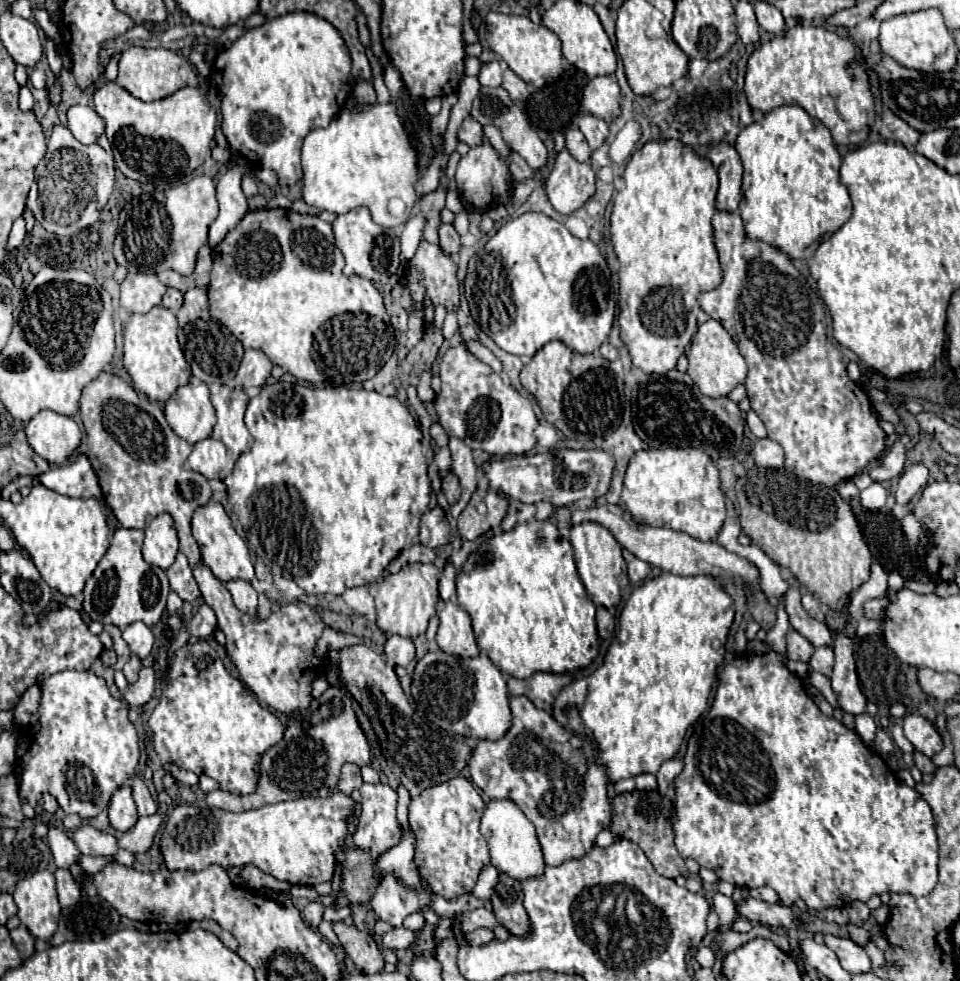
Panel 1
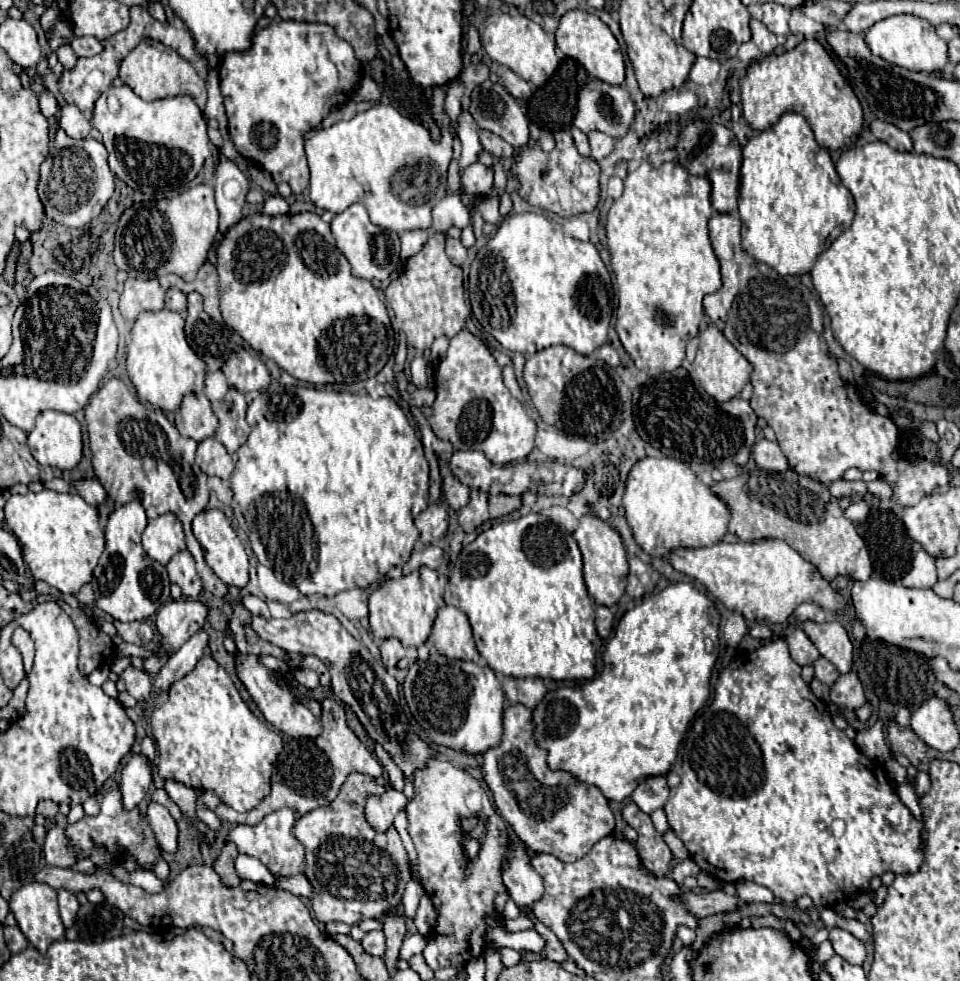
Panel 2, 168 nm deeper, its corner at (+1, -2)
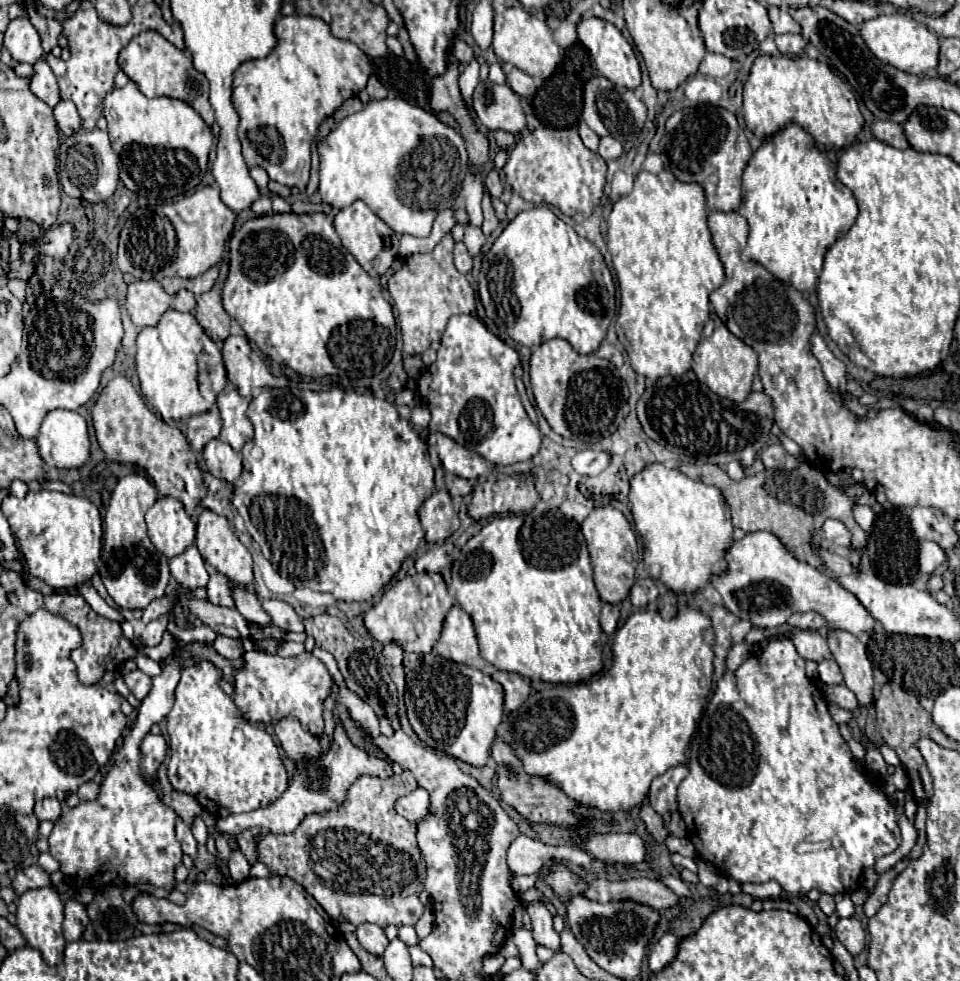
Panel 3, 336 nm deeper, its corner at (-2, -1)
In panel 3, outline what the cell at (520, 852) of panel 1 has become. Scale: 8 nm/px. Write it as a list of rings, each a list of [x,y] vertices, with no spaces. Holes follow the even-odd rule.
[[[532,903],[526,907],[532,919],[532,935],[536,945],[544,945],[552,951],[560,951],[560,933],[552,925],[552,915],[542,903]]]

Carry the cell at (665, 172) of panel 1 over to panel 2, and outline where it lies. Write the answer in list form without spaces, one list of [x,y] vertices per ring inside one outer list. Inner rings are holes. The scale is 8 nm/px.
[[[643,160],[637,170],[627,174],[623,196],[613,202],[607,214],[611,268],[617,278],[619,296],[615,330],[635,366],[649,376],[673,372],[681,366],[687,342],[699,332],[703,296],[721,288],[719,262],[711,248],[707,230],[707,222],[713,214],[709,196],[711,188],[707,176],[693,176],[675,160],[663,162],[659,168],[653,168],[651,162]]]

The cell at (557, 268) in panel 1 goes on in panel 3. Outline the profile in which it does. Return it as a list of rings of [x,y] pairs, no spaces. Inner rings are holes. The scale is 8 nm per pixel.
[[[534,207],[518,213],[502,235],[494,241],[492,253],[506,255],[514,267],[512,293],[520,301],[520,319],[516,319],[514,327],[508,329],[508,335],[526,347],[536,347],[548,339],[562,337],[566,339],[578,353],[588,355],[594,353],[606,337],[606,329],[616,315],[616,285],[612,281],[612,273],[604,263],[602,253],[594,243],[584,237],[578,237],[572,227],[568,227],[560,217],[556,217],[549,207]]]

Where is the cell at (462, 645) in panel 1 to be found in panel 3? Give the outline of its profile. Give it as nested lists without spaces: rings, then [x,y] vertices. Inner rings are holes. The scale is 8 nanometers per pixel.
[[[454,605],[450,609],[450,613],[446,615],[442,637],[436,643],[434,651],[454,663],[464,663],[474,669],[486,667],[486,661],[478,653],[478,643],[476,643],[472,619],[458,605]]]

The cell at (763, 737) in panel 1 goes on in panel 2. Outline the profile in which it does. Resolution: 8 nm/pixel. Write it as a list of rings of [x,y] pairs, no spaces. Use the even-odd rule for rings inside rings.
[[[775,640],[771,644],[761,646],[759,650],[751,654],[741,654],[737,656],[721,674],[715,686],[715,696],[713,702],[707,710],[703,710],[695,718],[685,746],[683,746],[683,776],[681,784],[677,788],[671,788],[669,800],[665,804],[665,814],[669,828],[683,840],[685,848],[689,850],[691,860],[707,874],[715,876],[721,882],[741,882],[741,880],[751,880],[755,884],[761,884],[769,888],[775,898],[779,898],[783,904],[791,904],[801,896],[809,896],[815,904],[815,908],[835,908],[843,900],[853,898],[859,892],[867,892],[869,884],[875,876],[883,876],[885,872],[893,874],[913,874],[919,872],[923,858],[925,858],[925,848],[923,848],[923,820],[915,818],[911,810],[901,802],[897,796],[897,790],[887,776],[883,764],[865,758],[857,746],[845,736],[843,730],[839,730],[827,706],[811,692],[809,684],[803,682],[801,678],[801,666],[793,662],[789,656],[785,640]]]

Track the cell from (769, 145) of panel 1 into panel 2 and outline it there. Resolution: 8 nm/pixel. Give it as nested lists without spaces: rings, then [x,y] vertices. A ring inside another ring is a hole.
[[[785,112],[777,124],[753,136],[743,148],[741,166],[741,196],[739,216],[743,222],[741,238],[743,250],[755,260],[769,264],[781,276],[799,276],[811,270],[815,258],[829,246],[829,242],[847,226],[851,226],[855,214],[851,192],[841,184],[831,156],[821,148],[813,136],[807,120],[797,112]]]

